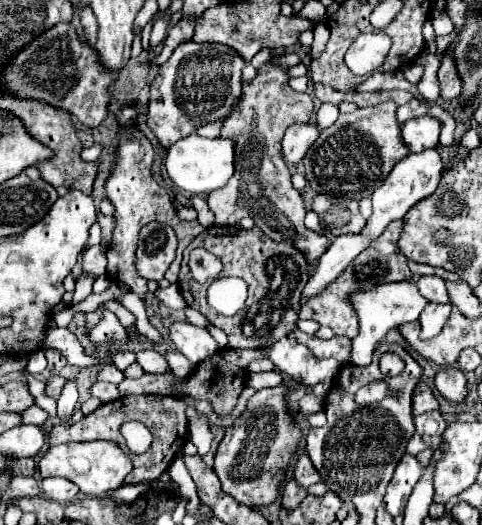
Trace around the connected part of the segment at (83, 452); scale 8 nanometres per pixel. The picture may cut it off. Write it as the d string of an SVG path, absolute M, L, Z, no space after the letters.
M69 442L69 444L61 444L61 446L53 446L49 448L39 464L37 470L41 474L41 478L49 478L49 476L61 476L71 480L73 484L79 486L79 492L85 496L101 496L109 490L115 490L123 484L123 478L131 472L133 464L129 460L129 456L115 444L115 442Z

